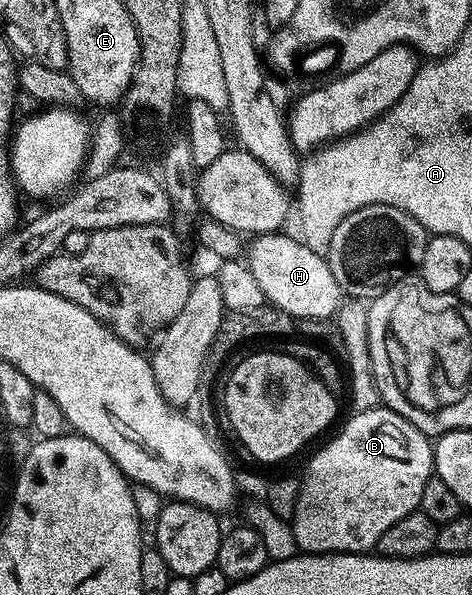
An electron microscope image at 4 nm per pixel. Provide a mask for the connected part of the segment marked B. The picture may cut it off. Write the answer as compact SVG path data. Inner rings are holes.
M379 406L367 412L355 411L354 417L315 454L306 468L298 505L292 517L294 537L299 549L306 554L331 552L369 553L377 549L380 534L388 526L396 526L400 518L419 511L420 494L424 494L424 482L435 475L434 450L431 437L412 426L392 409Z

